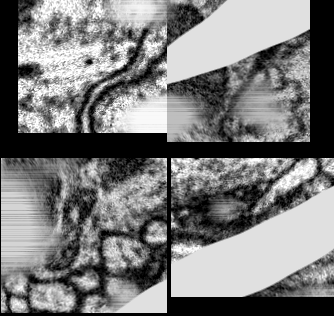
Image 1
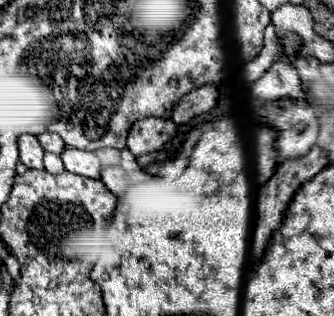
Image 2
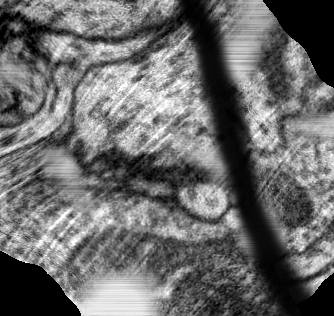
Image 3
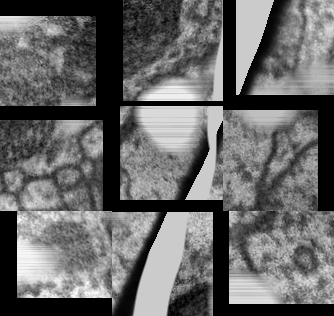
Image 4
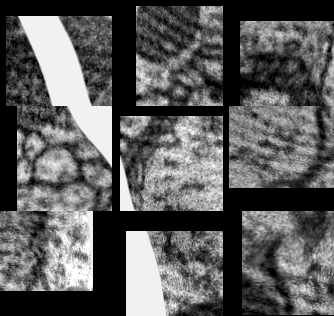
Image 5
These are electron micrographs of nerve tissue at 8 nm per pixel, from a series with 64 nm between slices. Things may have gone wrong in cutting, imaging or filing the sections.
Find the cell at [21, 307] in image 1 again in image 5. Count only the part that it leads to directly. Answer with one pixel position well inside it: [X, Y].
[21, 173]

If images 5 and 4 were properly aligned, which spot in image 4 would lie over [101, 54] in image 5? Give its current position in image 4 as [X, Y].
[47, 87]

